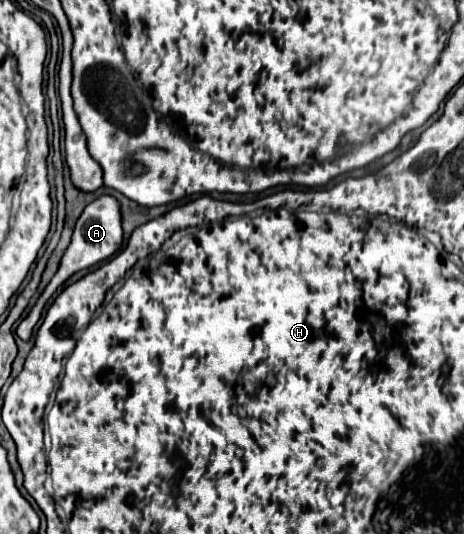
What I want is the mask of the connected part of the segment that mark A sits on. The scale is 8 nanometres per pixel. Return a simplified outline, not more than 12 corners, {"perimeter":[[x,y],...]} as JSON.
{"perimeter":[[100,196],[80,214],[58,272],[28,316],[22,340],[48,298],[72,274],[110,258],[122,244],[120,206]]}

